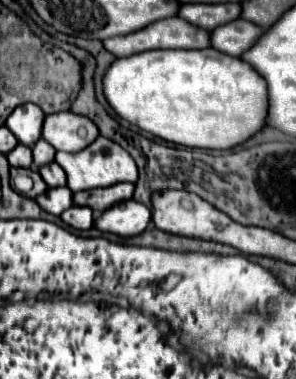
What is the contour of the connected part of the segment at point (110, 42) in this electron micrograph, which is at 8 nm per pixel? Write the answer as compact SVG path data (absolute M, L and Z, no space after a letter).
M170 17L156 21L136 33L124 37L112 37L104 41L104 47L116 57L130 57L134 53L152 49L206 49L210 45L210 31L198 29L182 17Z

